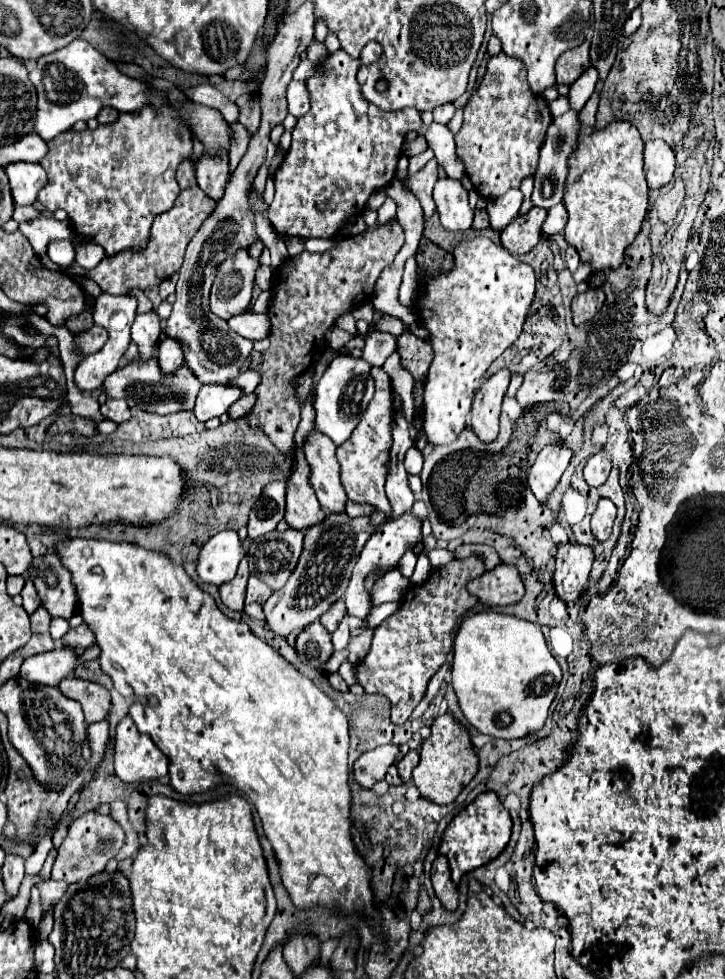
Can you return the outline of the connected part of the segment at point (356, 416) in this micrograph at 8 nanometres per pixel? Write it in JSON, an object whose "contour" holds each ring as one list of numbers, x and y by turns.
{"contour":[[339,356,331,362,331,366,325,370,323,378,319,380,315,388,315,424,313,428,319,430,321,434,329,436,337,446,341,446,355,426,359,424,367,404,373,398,375,386,373,378,369,374,371,364,367,364,363,358,353,358,353,356]]}

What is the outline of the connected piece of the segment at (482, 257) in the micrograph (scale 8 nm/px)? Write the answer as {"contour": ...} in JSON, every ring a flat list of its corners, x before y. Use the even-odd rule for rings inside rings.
{"contour":[[473,236,461,240,453,248,453,268,439,272,437,276,429,278,417,290,417,306,413,312,417,314,419,322,429,328,429,344,433,346,435,358,427,374,425,384,425,410,423,410,423,428,427,434,429,444,451,444,457,434,467,426,467,416,471,412,471,402,475,390,483,382,483,374,491,366,495,358,499,358,521,334,525,318,531,310,535,300,535,272,529,264,517,260,509,250,501,244,495,244,487,236]]}

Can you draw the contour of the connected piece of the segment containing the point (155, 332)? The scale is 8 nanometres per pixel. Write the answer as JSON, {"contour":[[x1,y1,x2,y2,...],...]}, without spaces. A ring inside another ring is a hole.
{"contour":[[155,310,135,316,133,328,131,328,131,338,139,346,139,352,141,352,139,358,147,360,157,354,155,340,159,338,159,334,161,334,161,318,157,316]]}

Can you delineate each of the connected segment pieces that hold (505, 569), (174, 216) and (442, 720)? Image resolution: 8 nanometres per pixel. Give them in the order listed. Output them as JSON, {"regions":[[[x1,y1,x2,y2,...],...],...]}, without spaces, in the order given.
{"regions":[[[499,564,495,566,493,570,485,570,483,576,477,576,475,580,471,580,467,584,467,590,477,596,485,606,507,606,507,604,517,604,523,594,525,594,525,588,523,588,523,582,519,578,519,572,513,564]],[[199,186,181,190,173,208,169,212,155,216,155,220,151,224,151,236,149,236,147,248,143,248,143,252,119,252,119,256,105,256,99,262,99,266,93,270,85,270,74,263,67,269,66,274,85,276,95,280,101,286,101,290,107,294,127,294,127,290,131,290,131,288,147,290,147,288,159,284,163,278,169,278,171,274,175,274,181,268,187,244,191,242,191,238,195,236,195,232,199,230,203,220,213,210,215,210,215,200,211,200]],[[447,712,443,716,437,716,431,724,431,736,423,740,421,760,413,770,413,784,419,788,423,798,429,798,435,804,449,804,453,802,459,792,471,782,471,778,477,774,477,752,471,744,469,732,461,728,455,718]]]}

